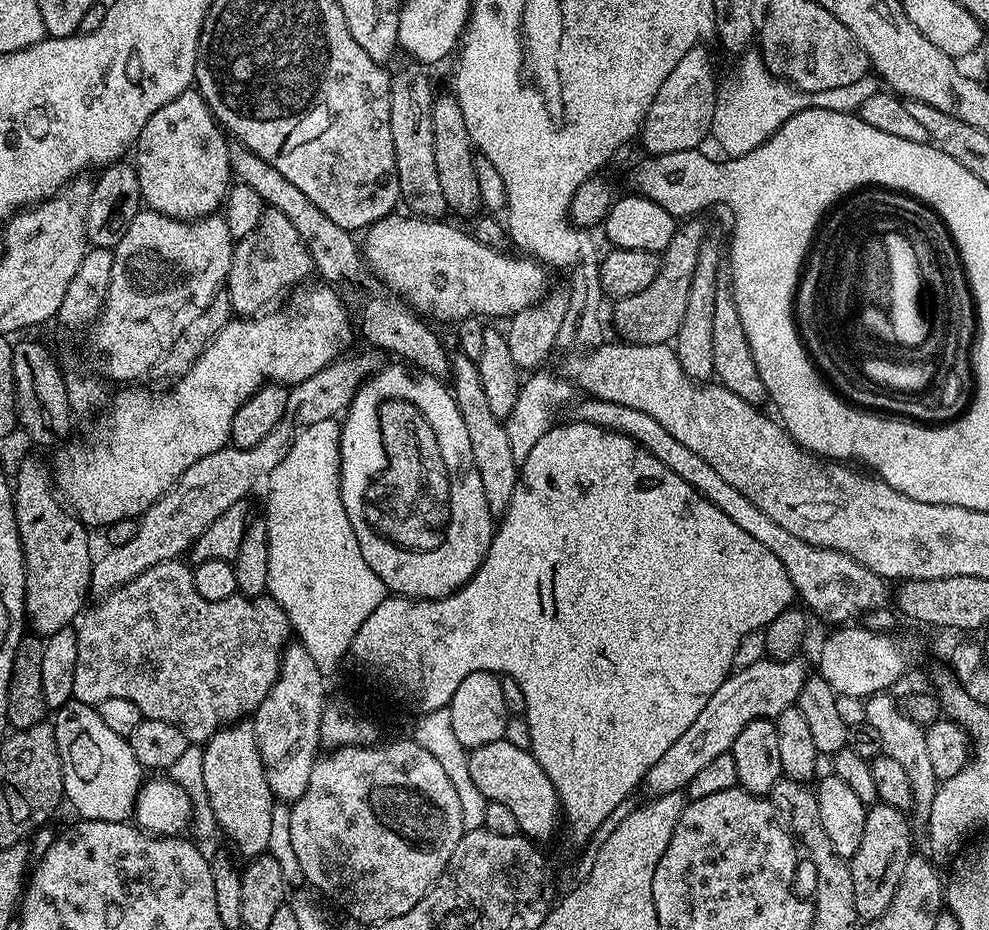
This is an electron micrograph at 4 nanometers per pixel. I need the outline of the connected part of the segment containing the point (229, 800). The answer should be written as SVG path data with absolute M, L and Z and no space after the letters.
M245 718L237 720L227 728L220 728L203 745L203 781L205 782L206 795L210 800L216 819L216 827L224 836L244 855L244 858L263 856L267 853L270 842L270 822L274 822L274 797L270 786L266 782L266 770L262 770L262 758L258 754L256 732L252 728L252 720Z

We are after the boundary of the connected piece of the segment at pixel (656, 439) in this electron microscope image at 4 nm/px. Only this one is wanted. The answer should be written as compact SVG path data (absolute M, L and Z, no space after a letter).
M595 398L583 399L577 399L574 404L575 419L579 423L598 426L604 433L622 434L638 442L647 452L654 454L654 458L658 458L662 466L674 470L674 474L678 474L682 482L686 482L700 496L706 497L714 506L718 506L718 510L722 510L722 514L726 514L726 518L730 518L734 526L742 526L742 530L746 530L750 538L758 538L758 542L762 542L762 546L770 550L770 554L778 558L778 562L782 562L795 593L799 599L800 596L804 599L803 607L813 617L821 616L822 619L829 620L832 626L844 626L855 621L852 620L855 616L867 617L869 612L885 607L889 603L889 585L881 576L874 574L874 570L862 566L862 562L854 562L854 558L838 550L819 548L810 542L802 542L802 538L790 534L790 530L782 530L782 526L778 526L774 518L762 514L762 510L758 510L758 506L754 506L754 502L750 502L750 498L746 498L742 490L734 490L730 482L724 481L708 463L702 462L702 458L694 454L694 450L682 446L682 442L678 442L678 438L674 438L674 434L670 434L666 426L650 418L650 414L645 414L642 410L633 410L631 406L621 406L619 402L606 402Z

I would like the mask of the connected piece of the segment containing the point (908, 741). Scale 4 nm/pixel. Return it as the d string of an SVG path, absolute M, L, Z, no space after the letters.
M881 694L869 696L864 700L866 723L878 730L884 747L883 755L896 759L906 769L906 774L910 777L910 786L914 790L914 816L917 816L920 822L926 822L930 818L938 781L926 746L925 725L914 722L914 718L905 714L903 707L899 703L895 704L890 697L891 695Z

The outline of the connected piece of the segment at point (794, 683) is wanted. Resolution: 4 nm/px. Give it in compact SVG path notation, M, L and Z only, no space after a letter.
M765 658L754 662L754 666L735 669L724 679L722 686L714 690L710 702L706 702L702 714L694 718L690 730L686 730L682 738L678 738L678 742L674 742L674 746L670 746L670 750L666 750L666 754L662 754L658 762L654 762L654 766L650 766L648 775L644 777L643 787L649 788L653 797L684 792L690 778L694 778L698 770L703 770L713 758L718 758L718 754L732 751L734 738L738 738L738 734L746 730L749 722L772 720L782 714L782 710L793 707L799 701L802 686L808 681L809 675L810 669L800 658Z

